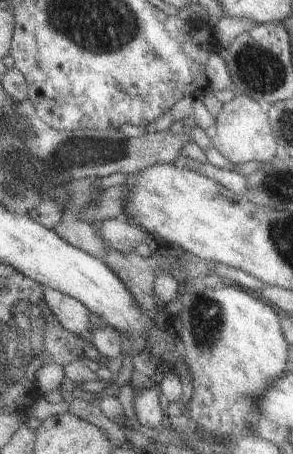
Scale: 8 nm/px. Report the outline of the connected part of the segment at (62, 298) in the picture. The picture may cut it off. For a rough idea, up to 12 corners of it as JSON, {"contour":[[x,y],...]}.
{"contour":[[47,287],[46,302],[72,333],[89,338],[91,310]]}

